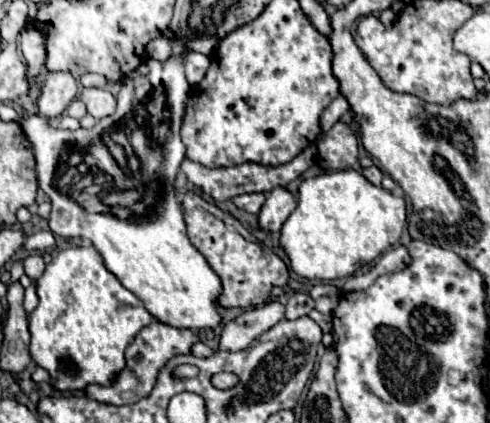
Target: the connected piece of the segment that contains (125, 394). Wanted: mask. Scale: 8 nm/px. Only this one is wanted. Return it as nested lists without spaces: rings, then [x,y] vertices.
[[[152,321],[150,325],[146,325],[136,339],[132,341],[132,345],[128,345],[126,349],[126,367],[114,377],[112,385],[86,385],[84,393],[100,403],[110,403],[110,405],[130,405],[140,401],[142,397],[146,397],[154,383],[156,383],[156,375],[160,371],[160,367],[172,359],[174,355],[180,353],[190,353],[190,347],[198,341],[198,337],[190,331],[190,329],[174,329],[170,325],[164,325],[160,321]]]

